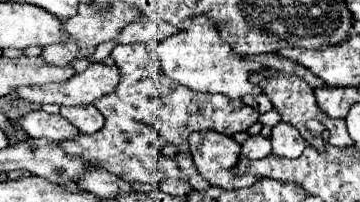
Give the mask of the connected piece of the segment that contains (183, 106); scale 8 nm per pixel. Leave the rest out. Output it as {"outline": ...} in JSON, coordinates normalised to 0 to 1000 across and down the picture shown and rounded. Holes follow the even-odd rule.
{"outline":[[[331,218],[314,267],[336,347],[336,406],[314,465],[269,495],[275,554],[292,574],[292,624],[253,673],[214,673],[208,693],[169,703],[186,762],[236,782],[242,802],[303,842],[347,901],[442,911],[458,881],[525,891],[547,861],[536,782],[519,743],[519,683],[542,644],[603,644],[614,663],[681,653],[714,604],[719,554],[675,495],[642,495],[614,465],[536,455],[497,406],[481,406],[447,347],[436,267],[408,248],[403,218]],[[458,713],[497,723],[497,772],[469,792],[447,762]]]}

